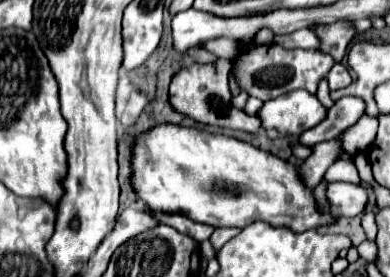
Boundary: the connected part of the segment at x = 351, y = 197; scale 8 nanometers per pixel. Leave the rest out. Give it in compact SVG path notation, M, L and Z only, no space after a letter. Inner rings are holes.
M329 183L327 199L331 209L343 217L357 217L367 207L367 189L359 183Z

